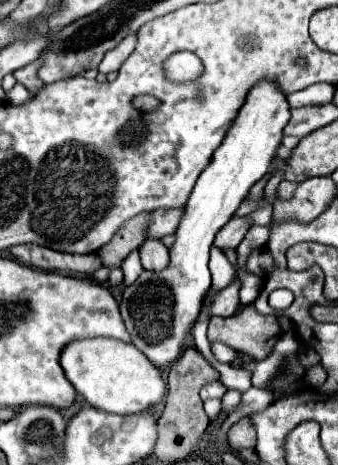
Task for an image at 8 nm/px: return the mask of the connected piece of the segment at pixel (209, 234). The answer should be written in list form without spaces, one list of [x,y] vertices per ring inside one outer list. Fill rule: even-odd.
[[[263,80],[261,84],[257,84],[249,92],[247,102],[239,110],[239,116],[229,128],[223,144],[215,150],[211,162],[201,172],[189,196],[189,202],[185,206],[185,216],[175,232],[177,240],[169,250],[171,264],[161,272],[143,270],[141,276],[129,288],[123,290],[123,300],[119,306],[121,318],[129,334],[133,336],[137,348],[153,364],[157,364],[157,368],[169,366],[179,358],[189,328],[201,312],[203,296],[211,286],[211,274],[207,262],[215,234],[231,220],[239,204],[247,198],[251,186],[271,170],[271,162],[277,154],[277,148],[281,146],[283,128],[287,122],[289,122],[287,98],[279,92],[279,88],[273,82]],[[157,282],[159,282],[159,300],[157,296],[153,296]]]

